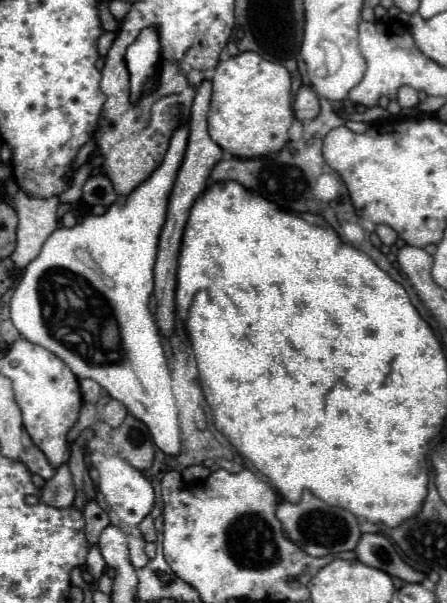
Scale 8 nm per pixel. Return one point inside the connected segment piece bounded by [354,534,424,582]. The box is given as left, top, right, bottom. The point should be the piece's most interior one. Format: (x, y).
(376, 550)

